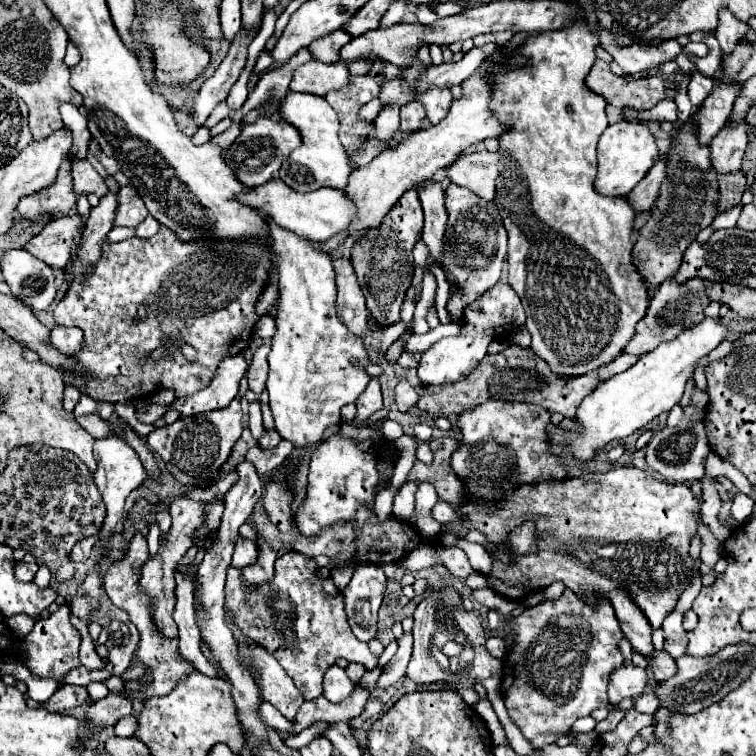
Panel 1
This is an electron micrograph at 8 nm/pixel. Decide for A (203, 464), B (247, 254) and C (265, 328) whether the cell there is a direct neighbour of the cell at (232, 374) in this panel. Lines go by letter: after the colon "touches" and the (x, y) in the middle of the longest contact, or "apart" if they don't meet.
A: touches (219, 408)
B: touches (211, 378)
C: apart

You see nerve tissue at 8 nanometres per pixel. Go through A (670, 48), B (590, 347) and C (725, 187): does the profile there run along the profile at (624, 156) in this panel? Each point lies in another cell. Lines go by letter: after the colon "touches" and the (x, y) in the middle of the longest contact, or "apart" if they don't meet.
A: apart
B: touches (597, 169)
C: apart

